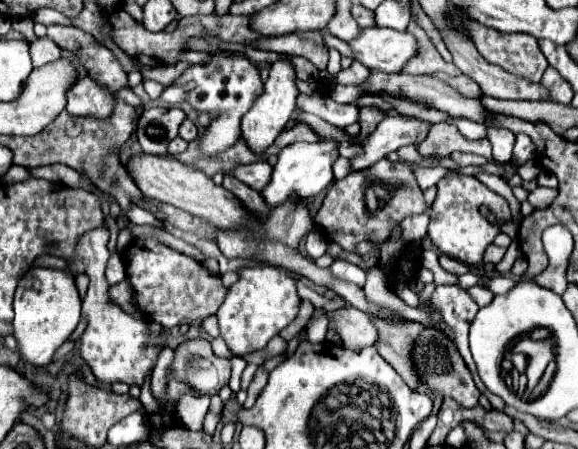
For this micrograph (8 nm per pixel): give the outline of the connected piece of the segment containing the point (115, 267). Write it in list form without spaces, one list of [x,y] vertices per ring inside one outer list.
[[[112,251],[110,259],[108,259],[108,267],[106,267],[106,279],[108,279],[110,285],[116,285],[116,283],[120,283],[124,277],[126,277],[126,271],[124,271],[122,257],[120,257],[118,251]]]

